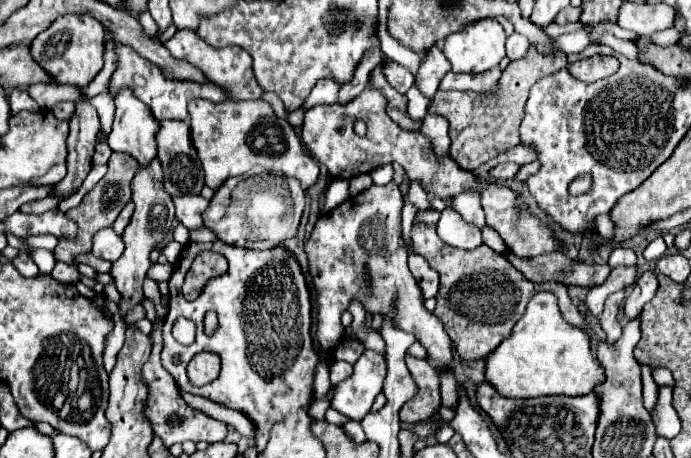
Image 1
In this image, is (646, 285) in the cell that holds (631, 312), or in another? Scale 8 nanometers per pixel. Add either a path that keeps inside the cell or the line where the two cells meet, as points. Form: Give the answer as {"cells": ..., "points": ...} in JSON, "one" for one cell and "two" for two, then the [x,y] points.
{"cells":"one","points":[[642,299]]}

